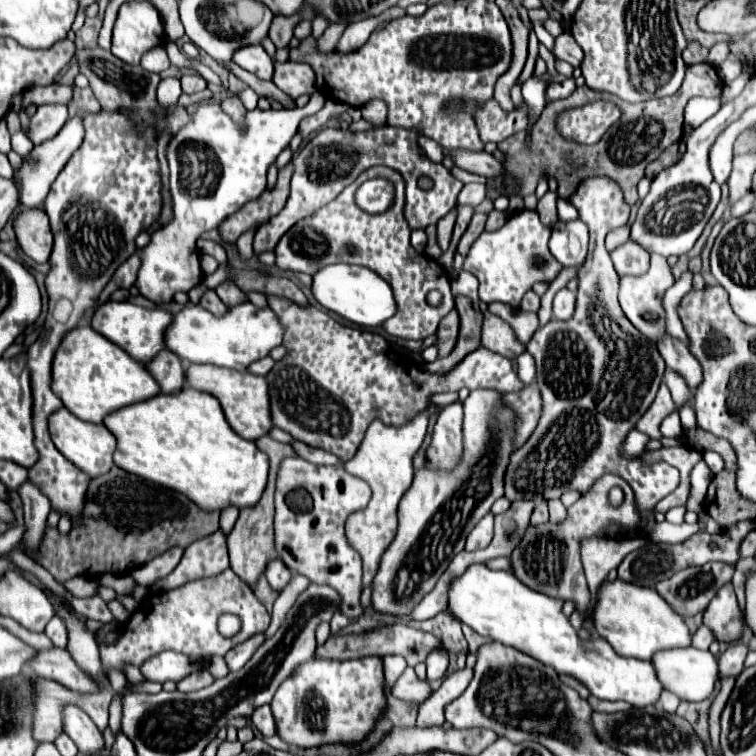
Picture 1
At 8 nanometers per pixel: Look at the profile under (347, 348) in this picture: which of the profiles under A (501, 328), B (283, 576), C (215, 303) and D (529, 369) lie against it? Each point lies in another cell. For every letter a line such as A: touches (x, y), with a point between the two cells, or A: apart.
A: touches (497, 352)
B: apart
C: apart
D: touches (520, 379)

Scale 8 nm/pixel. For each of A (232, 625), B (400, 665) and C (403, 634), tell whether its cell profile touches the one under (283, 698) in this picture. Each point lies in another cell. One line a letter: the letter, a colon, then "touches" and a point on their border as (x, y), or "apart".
A: apart
B: touches (383, 672)
C: touches (348, 660)

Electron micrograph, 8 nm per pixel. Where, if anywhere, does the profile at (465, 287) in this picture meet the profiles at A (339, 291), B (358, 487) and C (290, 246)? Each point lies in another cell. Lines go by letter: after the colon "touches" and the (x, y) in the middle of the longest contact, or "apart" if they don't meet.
A: apart
B: apart
C: touches (450, 290)

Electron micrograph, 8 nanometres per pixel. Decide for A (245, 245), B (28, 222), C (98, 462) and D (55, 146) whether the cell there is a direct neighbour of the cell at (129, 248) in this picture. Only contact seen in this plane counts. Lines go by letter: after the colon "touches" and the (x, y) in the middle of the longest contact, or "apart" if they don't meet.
A: apart
B: touches (50, 230)
C: touches (59, 450)
D: touches (66, 161)

